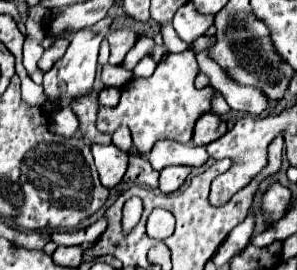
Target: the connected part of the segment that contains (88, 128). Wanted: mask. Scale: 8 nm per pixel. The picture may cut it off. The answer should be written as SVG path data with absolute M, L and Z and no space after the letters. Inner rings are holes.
M91 91L89 95L77 99L77 103L73 103L73 113L77 115L79 119L79 129L83 133L83 139L89 143L89 145L111 145L111 135L107 133L101 133L97 131L95 127L95 115L97 115L97 91Z

